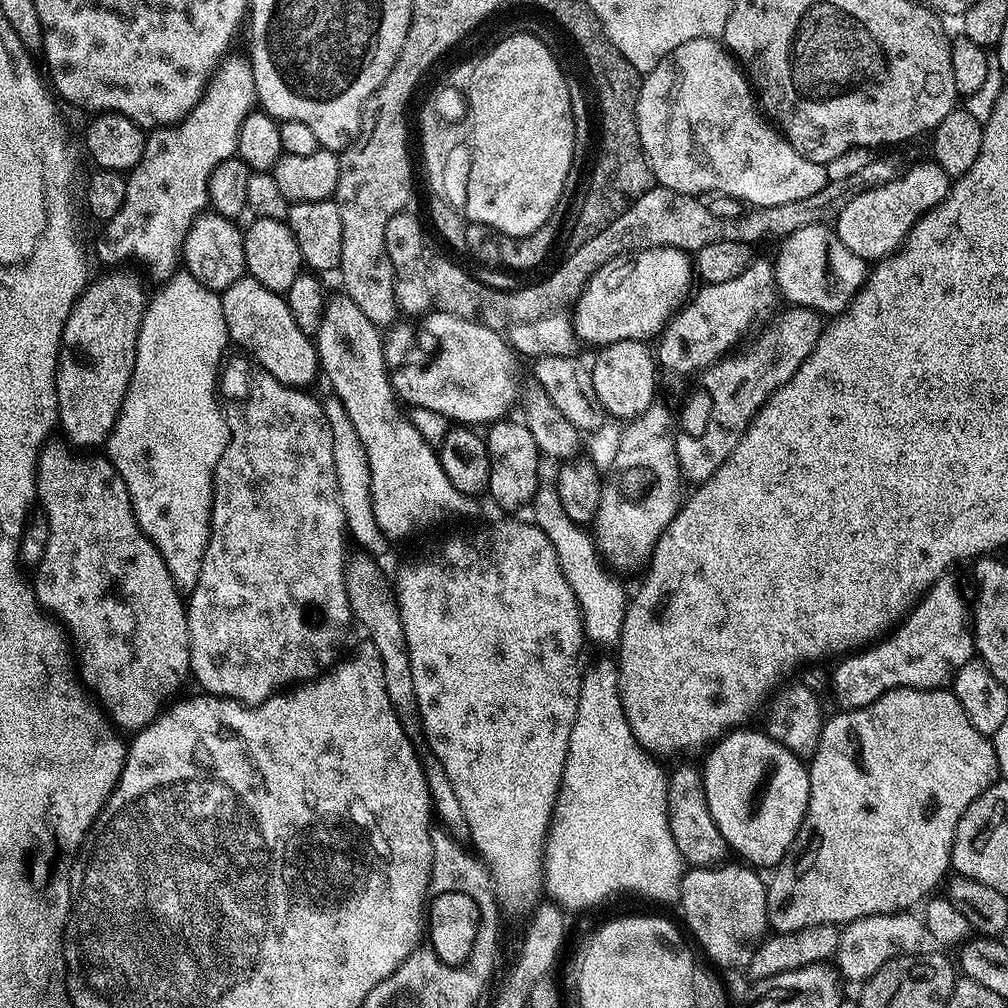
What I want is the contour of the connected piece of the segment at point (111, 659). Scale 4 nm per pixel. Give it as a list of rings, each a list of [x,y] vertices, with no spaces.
[[[45,443],[44,447],[41,448],[40,462],[36,469],[36,500],[44,513],[44,517],[48,520],[46,554],[42,554],[42,562],[35,565],[34,568],[34,572],[36,572],[36,584],[34,583],[36,603],[44,609],[45,613],[52,615],[53,612],[57,616],[55,619],[62,625],[63,631],[72,630],[76,634],[76,642],[80,648],[81,664],[83,665],[83,671],[80,674],[81,679],[88,679],[89,684],[92,684],[92,687],[96,688],[100,694],[101,699],[104,699],[104,703],[108,704],[113,715],[116,715],[112,724],[117,729],[125,728],[128,734],[135,734],[146,727],[147,724],[155,722],[157,716],[165,711],[169,701],[177,695],[175,692],[187,680],[190,680],[192,671],[190,646],[192,645],[192,639],[188,629],[186,600],[181,589],[177,588],[176,580],[170,574],[162,554],[157,550],[151,538],[140,528],[139,522],[136,520],[134,506],[131,504],[131,496],[128,493],[126,482],[119,476],[118,470],[115,469],[111,461],[108,458],[92,461],[78,460],[72,456],[74,452],[71,447],[65,446],[63,443],[60,443],[61,445],[52,443]]]

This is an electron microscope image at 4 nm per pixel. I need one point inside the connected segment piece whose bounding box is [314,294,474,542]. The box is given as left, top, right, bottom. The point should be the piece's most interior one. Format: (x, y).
(410, 491)

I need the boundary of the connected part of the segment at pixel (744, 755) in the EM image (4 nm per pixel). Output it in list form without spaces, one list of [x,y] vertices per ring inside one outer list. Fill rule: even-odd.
[[[744,726],[739,730],[725,731],[724,735],[707,749],[708,757],[704,764],[702,763],[706,806],[718,830],[722,830],[722,838],[726,838],[729,849],[733,853],[737,852],[741,861],[757,870],[772,870],[790,850],[804,821],[810,798],[808,769],[801,757],[795,756],[786,746],[772,740],[767,732],[751,732],[750,729],[751,727]]]

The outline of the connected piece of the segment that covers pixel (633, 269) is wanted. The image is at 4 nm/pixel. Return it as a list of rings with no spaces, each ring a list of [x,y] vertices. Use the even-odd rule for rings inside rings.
[[[651,248],[637,252],[631,258],[621,259],[611,266],[605,266],[588,277],[588,284],[577,298],[570,319],[577,337],[588,344],[603,346],[623,340],[647,341],[648,336],[655,337],[663,332],[664,325],[672,319],[674,313],[689,299],[688,287],[694,281],[694,264],[689,253],[676,248]]]

